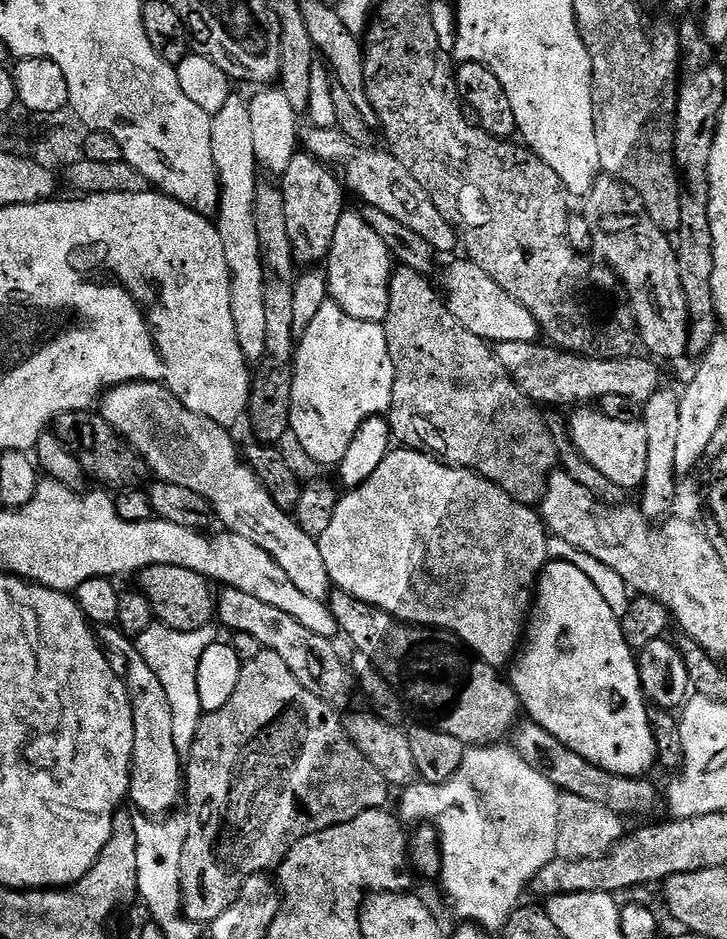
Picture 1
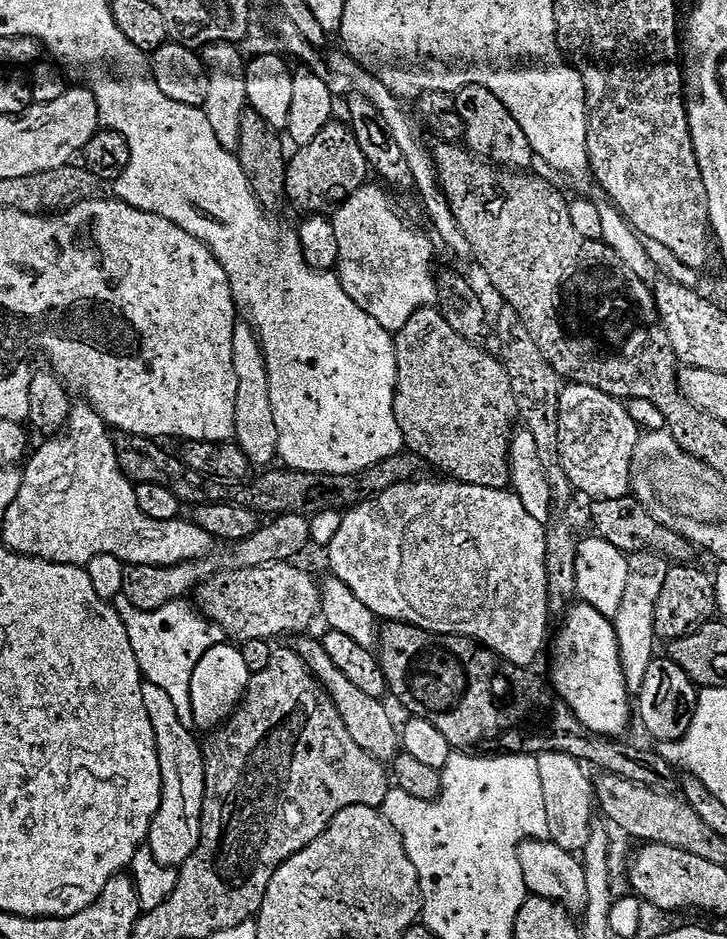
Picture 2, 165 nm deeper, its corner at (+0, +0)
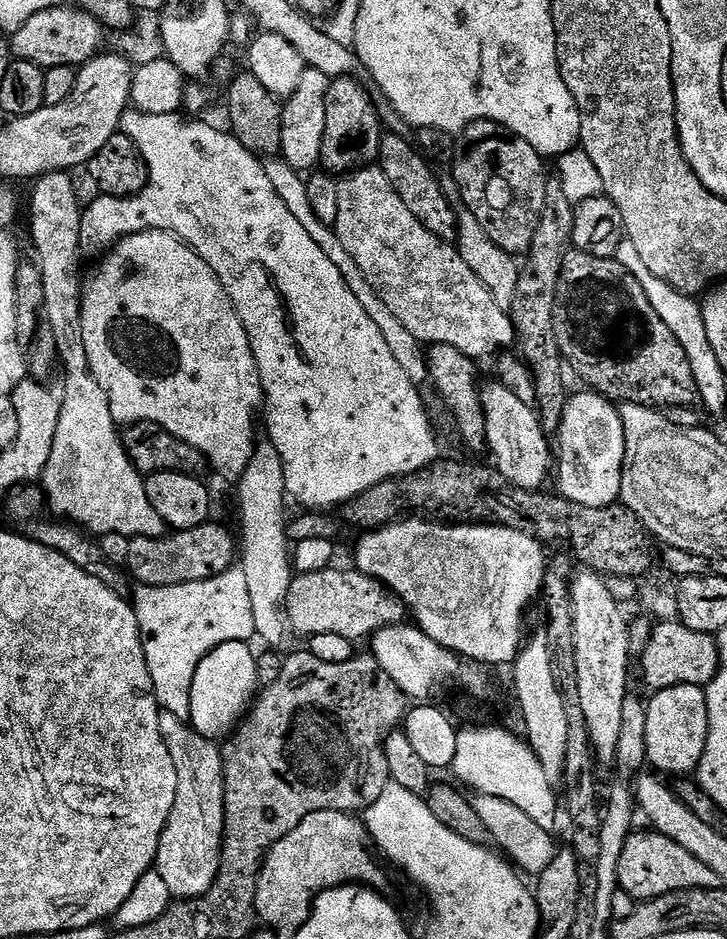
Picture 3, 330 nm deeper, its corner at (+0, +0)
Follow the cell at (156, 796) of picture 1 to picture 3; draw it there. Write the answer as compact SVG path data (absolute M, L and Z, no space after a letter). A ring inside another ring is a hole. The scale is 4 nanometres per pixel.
M161 711L160 729L166 742L166 750L170 750L170 758L177 771L178 788L174 798L174 806L170 810L170 818L166 822L164 832L160 836L160 845L156 851L154 870L166 882L166 890L177 901L194 900L204 896L206 890L216 881L220 869L220 847L224 841L224 760L222 748L217 741L208 740L192 729L191 723L174 718L174 714Z

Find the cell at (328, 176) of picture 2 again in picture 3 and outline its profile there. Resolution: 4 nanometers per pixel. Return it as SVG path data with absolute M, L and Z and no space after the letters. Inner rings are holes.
M337 76L326 90L326 130L322 138L320 164L329 174L347 174L359 164L371 165L380 154L380 114L377 105L372 105L367 90L358 81L350 76Z

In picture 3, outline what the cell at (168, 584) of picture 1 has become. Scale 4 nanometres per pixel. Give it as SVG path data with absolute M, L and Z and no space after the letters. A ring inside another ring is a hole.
M336 567L293 575L288 596L284 599L284 615L291 631L293 628L303 638L314 634L339 634L342 638L359 642L363 636L368 638L378 630L405 623L404 605L384 585L359 570L347 572Z

